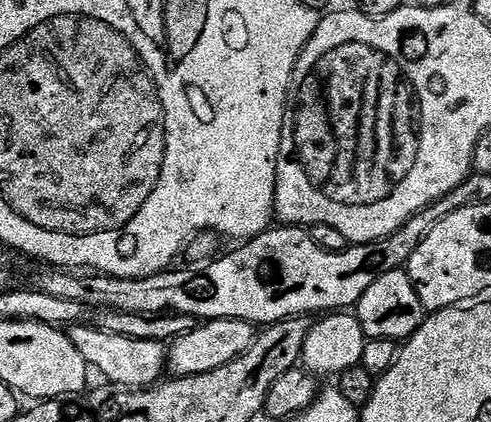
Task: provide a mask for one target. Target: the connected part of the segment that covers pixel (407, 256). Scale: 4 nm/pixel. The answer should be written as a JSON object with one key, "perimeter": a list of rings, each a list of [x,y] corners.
{"perimeter":[[[469,184],[456,186],[440,201],[414,214],[405,226],[386,238],[349,244],[343,250],[328,250],[315,244],[308,229],[277,224],[238,245],[241,246],[238,250],[225,255],[222,253],[212,260],[198,261],[198,266],[178,265],[146,278],[114,278],[112,274],[100,272],[49,268],[53,270],[42,272],[39,288],[47,292],[47,296],[75,300],[86,308],[97,306],[121,310],[124,314],[150,316],[168,312],[191,320],[234,318],[252,322],[261,328],[284,318],[308,315],[308,310],[341,312],[356,307],[363,292],[367,292],[381,274],[402,269],[409,263],[415,248],[425,239],[425,233],[436,224],[437,219],[470,205],[474,197],[472,194]]]}

